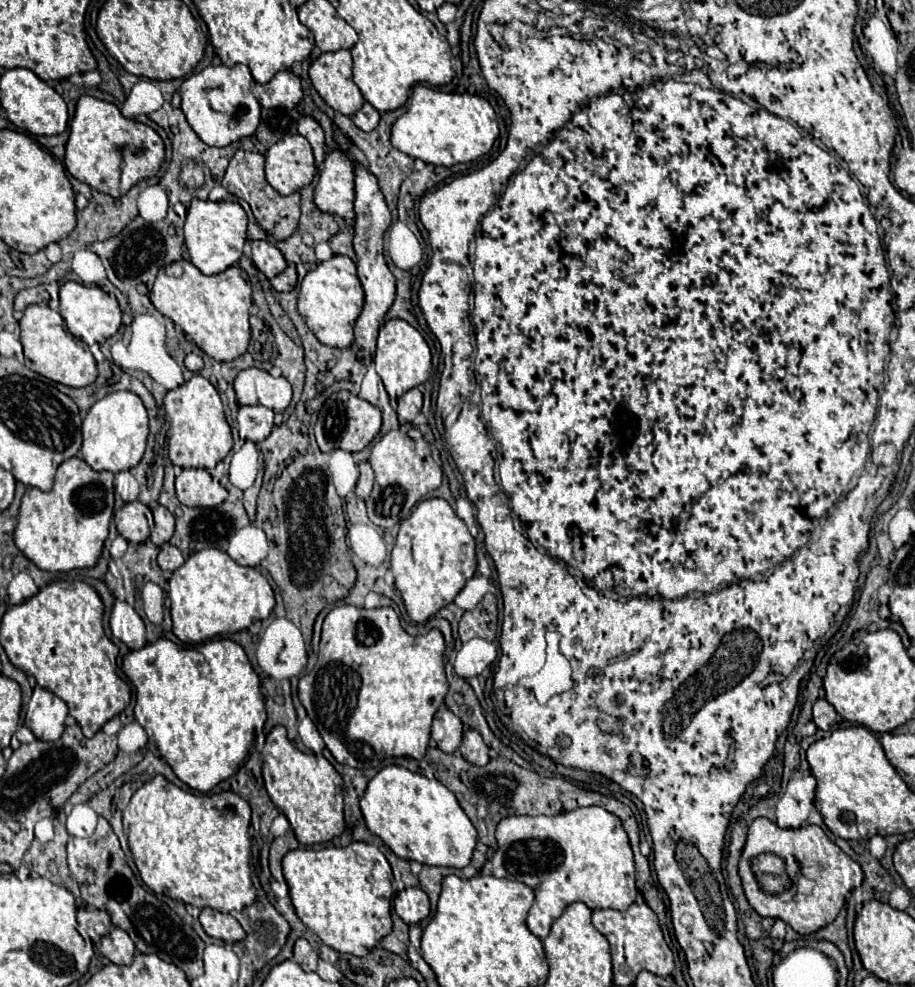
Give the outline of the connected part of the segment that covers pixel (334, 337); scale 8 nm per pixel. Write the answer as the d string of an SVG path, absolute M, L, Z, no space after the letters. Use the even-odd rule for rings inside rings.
M334 255L328 261L318 263L300 283L298 295L298 313L310 327L310 331L318 337L320 343L346 349L354 341L354 323L364 307L364 291L360 279L356 275L356 265L346 255Z

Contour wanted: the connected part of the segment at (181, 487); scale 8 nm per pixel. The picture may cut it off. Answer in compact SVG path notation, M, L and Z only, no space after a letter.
M182 469L176 477L176 495L186 507L216 507L228 497L228 491L206 469Z

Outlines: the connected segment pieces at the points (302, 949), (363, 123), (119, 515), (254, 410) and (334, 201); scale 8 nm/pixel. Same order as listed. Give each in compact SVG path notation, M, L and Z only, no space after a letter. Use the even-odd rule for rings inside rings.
M298 939L296 945L294 945L292 961L296 961L304 971L316 971L318 951L306 939Z
M364 103L362 109L358 109L354 115L352 115L352 121L362 129L362 131L372 131L378 121L380 121L380 113L370 105L370 103Z
M140 501L126 503L114 513L116 529L132 543L144 543L150 537L148 521L154 521L152 511Z
M244 405L238 411L238 433L242 439L250 439L254 443L264 441L272 431L274 411L264 405Z
M332 151L324 159L322 171L320 171L320 181L314 189L314 203L320 211L336 215L344 221L352 221L356 217L356 213L354 213L354 165L346 153Z

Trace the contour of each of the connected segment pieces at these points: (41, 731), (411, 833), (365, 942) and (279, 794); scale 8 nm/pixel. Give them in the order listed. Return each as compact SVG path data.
M34 687L24 723L40 741L56 741L64 733L66 715L68 707L58 695L44 687Z
M398 765L384 767L370 779L360 807L368 829L378 835L398 857L422 865L462 869L470 863L476 829L462 811L458 799L440 781L412 773Z
M354 841L338 849L290 851L282 859L282 871L296 915L334 951L366 957L376 943L392 931L392 869L376 845Z
M274 727L266 735L262 749L262 777L264 787L272 803L288 817L296 839L302 845L316 845L332 841L332 837L342 835L344 815L342 815L342 777L322 755L298 751L286 737L284 727Z

